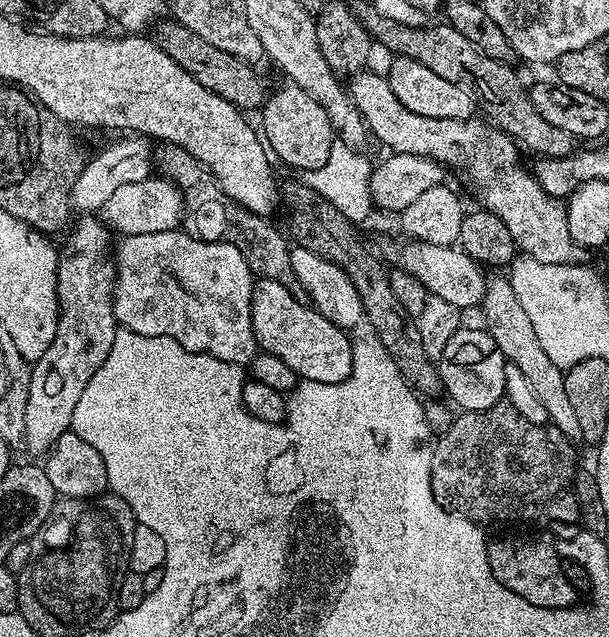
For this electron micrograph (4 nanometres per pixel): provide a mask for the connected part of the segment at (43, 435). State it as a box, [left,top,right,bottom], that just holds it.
[22,214,118,454]

